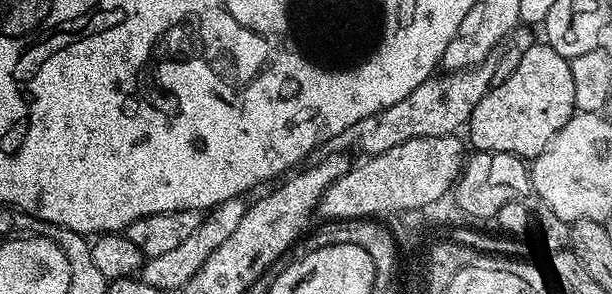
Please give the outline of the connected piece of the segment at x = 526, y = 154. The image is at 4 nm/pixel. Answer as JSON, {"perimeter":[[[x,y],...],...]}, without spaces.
{"perimeter":[[[545,42],[531,44],[516,62],[515,69],[501,80],[473,110],[469,121],[472,149],[524,158],[537,157],[576,113],[571,61],[557,54],[557,50]]]}

